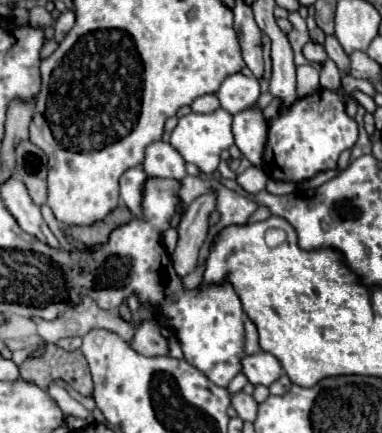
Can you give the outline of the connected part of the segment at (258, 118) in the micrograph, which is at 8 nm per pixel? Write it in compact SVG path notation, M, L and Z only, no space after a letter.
M254 104L234 114L232 132L242 156L248 158L254 166L262 168L262 152L266 144L266 122L262 110Z

